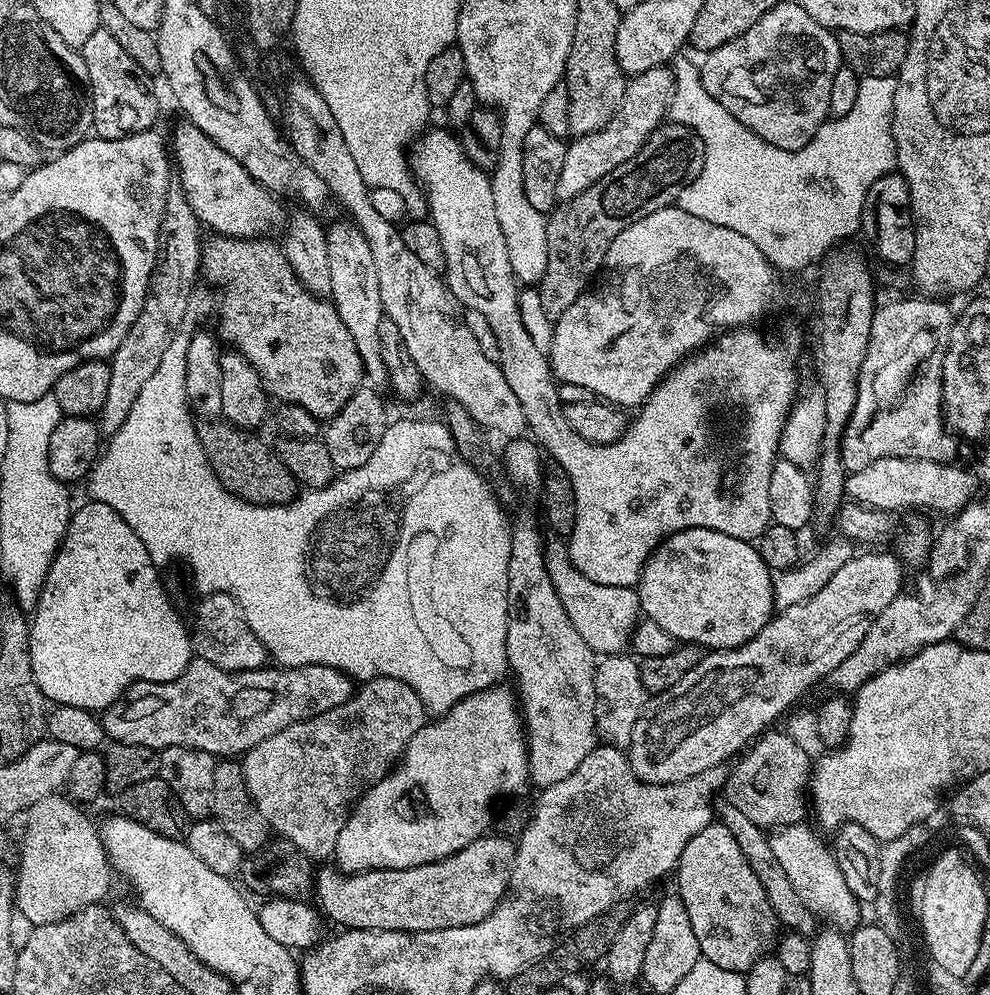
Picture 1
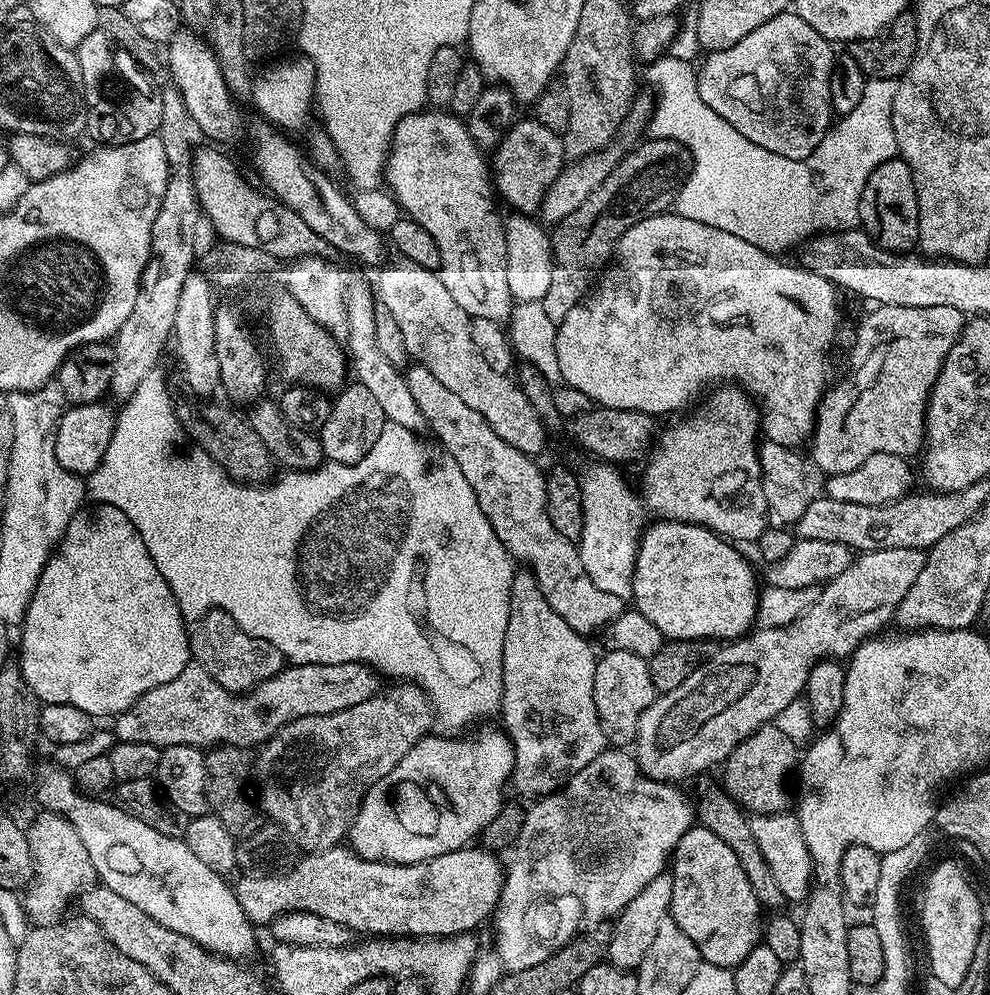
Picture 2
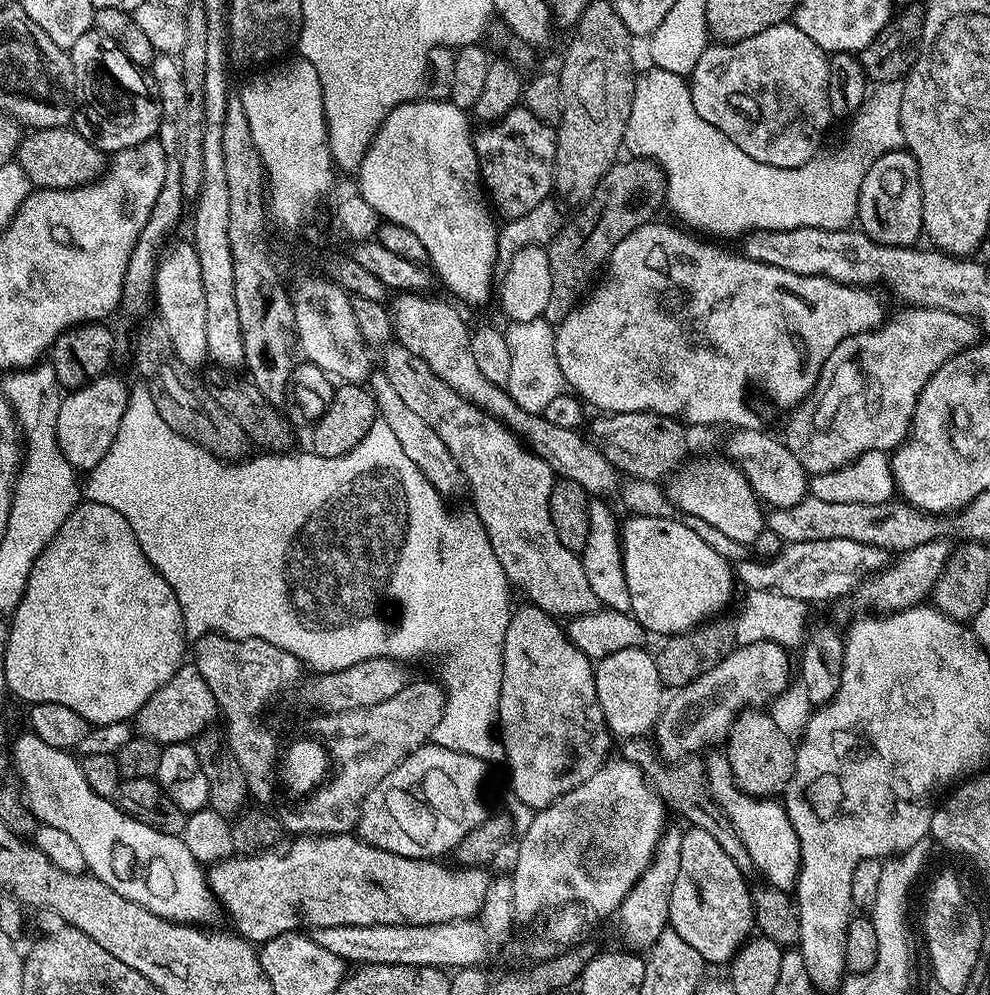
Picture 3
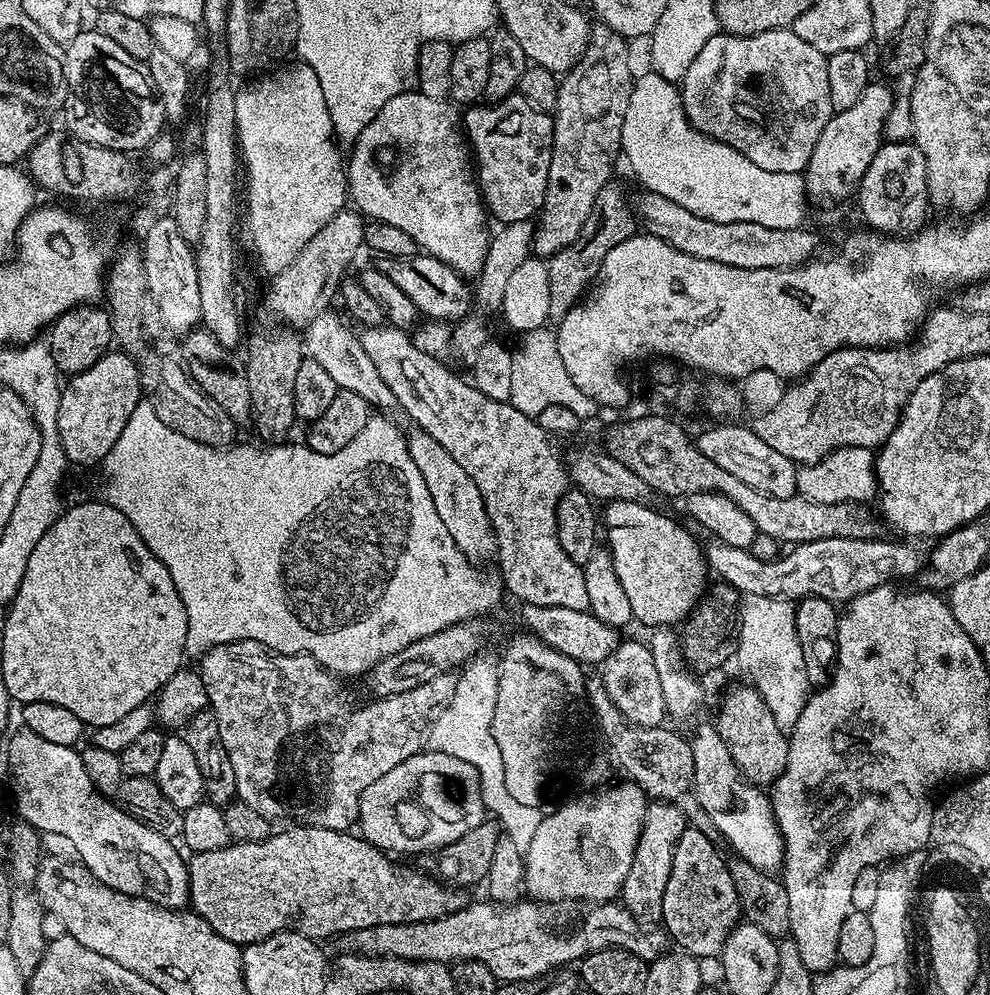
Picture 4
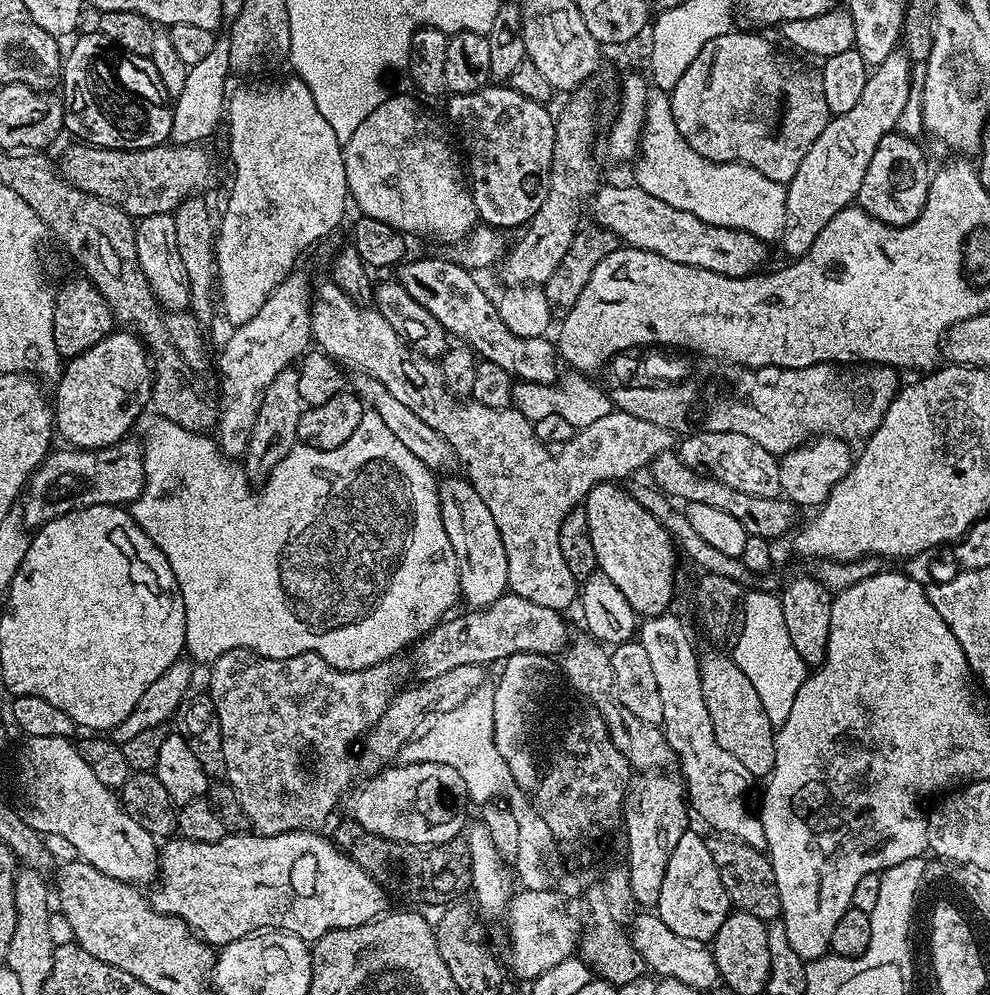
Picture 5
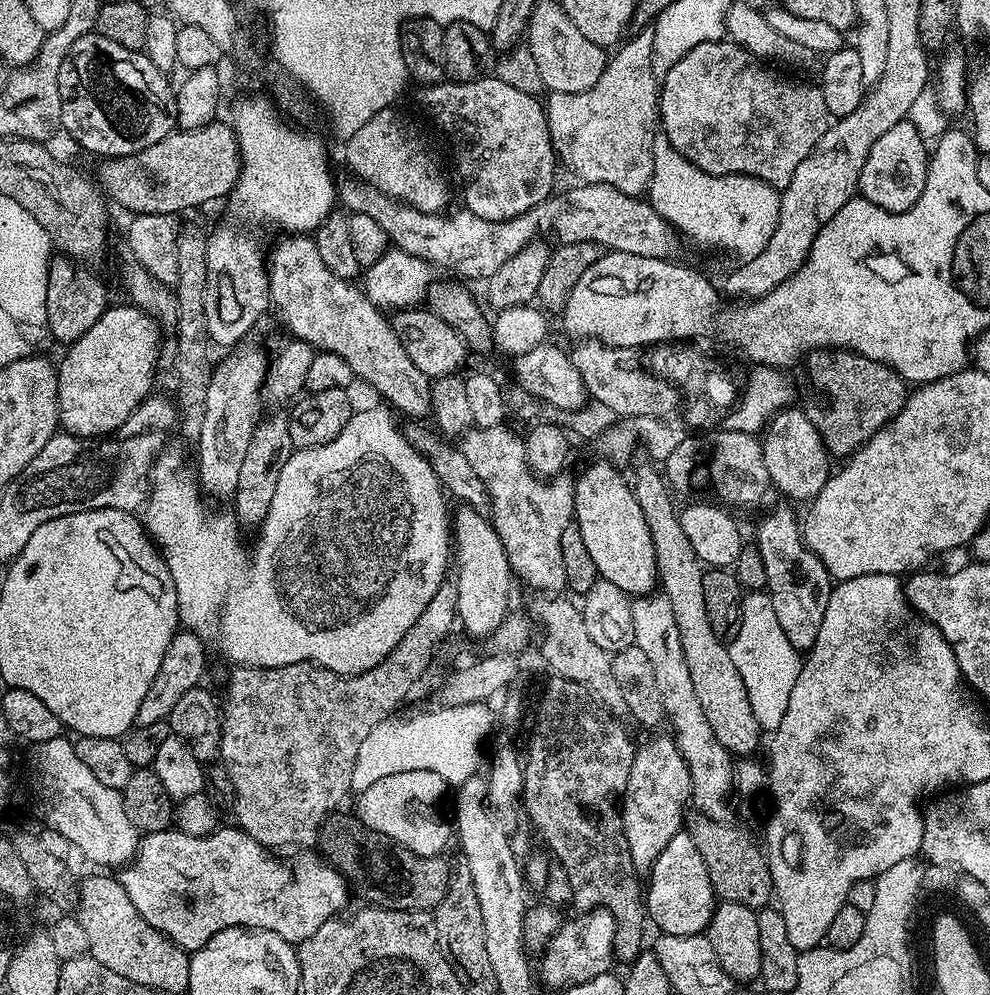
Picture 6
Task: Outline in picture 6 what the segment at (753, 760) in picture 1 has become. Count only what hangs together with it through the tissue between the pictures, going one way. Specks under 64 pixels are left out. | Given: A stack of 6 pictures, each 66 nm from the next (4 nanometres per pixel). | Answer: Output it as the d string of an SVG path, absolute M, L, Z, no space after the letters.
M644 462L637 470L632 493L638 498L638 506L646 518L646 526L654 542L658 584L663 595L670 598L674 622L678 622L682 654L686 654L686 667L694 681L694 694L698 694L702 714L706 714L706 722L710 722L714 738L722 742L727 752L742 758L751 757L755 753L752 751L760 744L762 729L754 718L754 710L750 710L750 698L742 683L742 676L738 674L738 666L734 666L730 658L728 644L714 630L714 626L710 626L710 614L706 614L706 598L702 590L705 565L696 559L694 546L690 546L690 538L686 538L686 530L680 522L678 508L672 505L673 497L665 477L661 473L659 476L651 467L655 468L651 463Z

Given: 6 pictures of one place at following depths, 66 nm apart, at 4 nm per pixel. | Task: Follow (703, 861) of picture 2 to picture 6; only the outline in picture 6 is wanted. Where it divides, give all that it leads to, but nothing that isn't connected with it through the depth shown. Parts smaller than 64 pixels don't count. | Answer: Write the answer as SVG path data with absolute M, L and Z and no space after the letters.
M681 830L678 834L674 834L674 838L670 838L670 842L667 843L666 848L662 850L662 854L658 854L658 858L652 864L652 870L646 880L646 912L654 923L660 927L659 931L666 936L698 936L707 933L708 923L710 918L714 914L716 905L718 903L718 897L716 895L716 889L712 887L710 882L710 874L706 874L706 862L702 862L702 854L698 854L698 846L694 846L694 838L690 838L690 834L687 830Z

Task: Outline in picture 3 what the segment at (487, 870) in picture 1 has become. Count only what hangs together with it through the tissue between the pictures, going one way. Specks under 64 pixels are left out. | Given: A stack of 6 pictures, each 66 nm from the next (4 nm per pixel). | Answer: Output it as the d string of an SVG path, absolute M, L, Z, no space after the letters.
M300 834L295 837L296 840L292 845L289 846L285 852L278 852L279 850L267 850L263 852L258 852L256 855L239 855L233 854L228 857L228 859L223 860L222 862L218 862L217 864L211 865L207 869L206 875L208 877L208 887L212 889L212 895L216 897L219 907L221 909L224 908L228 911L228 916L232 919L232 924L237 933L243 936L245 940L252 941L253 945L259 946L265 944L270 938L274 938L275 936L281 936L284 932L291 932L293 930L299 929L303 926L305 929L311 930L314 928L325 928L326 926L346 926L349 924L350 926L374 926L375 924L445 924L446 922L454 922L455 920L471 920L473 918L479 917L480 908L483 906L483 899L486 898L486 890L490 881L489 874L487 875L484 872L485 869L480 866L453 866L451 863L448 864L440 864L444 862L437 862L432 858L425 858L422 860L411 860L408 856L399 856L398 854L394 854L393 852L387 852L386 850L382 850L381 848L375 848L372 844L368 844L365 840L360 839L359 835L356 834L345 834L343 836L314 836L311 834Z

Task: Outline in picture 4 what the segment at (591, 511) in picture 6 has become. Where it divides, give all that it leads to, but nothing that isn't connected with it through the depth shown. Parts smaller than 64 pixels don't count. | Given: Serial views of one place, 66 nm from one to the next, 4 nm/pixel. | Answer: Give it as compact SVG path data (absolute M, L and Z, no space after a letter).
M614 501L605 503L602 508L602 524L608 527L606 547L612 553L614 574L618 574L618 582L622 582L624 597L626 602L630 602L633 621L637 625L645 624L648 630L676 626L687 620L710 584L710 571L703 549L696 546L691 536L676 521L652 508L637 501Z

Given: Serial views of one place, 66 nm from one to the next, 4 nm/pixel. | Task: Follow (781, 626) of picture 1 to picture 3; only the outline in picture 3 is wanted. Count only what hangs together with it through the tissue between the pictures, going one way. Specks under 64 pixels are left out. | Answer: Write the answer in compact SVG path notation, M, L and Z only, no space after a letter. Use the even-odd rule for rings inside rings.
M948 538L932 540L929 544L910 549L909 552L899 553L887 567L860 584L858 596L861 602L876 614L891 614L900 612L903 608L917 607L929 597L938 578L948 567L954 552L950 541ZM754 642L732 649L718 666L706 670L694 682L679 689L676 696L660 710L654 729L654 744L665 761L683 760L689 754L700 754L728 739L732 723L741 712L771 705L788 689L794 676L794 664L788 661L789 649L774 642Z

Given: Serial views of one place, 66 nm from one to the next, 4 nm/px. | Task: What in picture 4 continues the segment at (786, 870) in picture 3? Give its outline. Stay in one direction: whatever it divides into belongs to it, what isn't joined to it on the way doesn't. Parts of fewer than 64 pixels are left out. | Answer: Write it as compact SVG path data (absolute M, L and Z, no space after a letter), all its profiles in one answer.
M715 723L700 724L696 733L690 736L692 754L694 756L694 782L692 791L696 794L696 800L710 814L710 822L720 832L720 840L726 842L736 851L739 859L750 862L750 866L757 867L763 872L779 873L784 867L784 839L780 836L780 828L772 817L772 801L769 793L763 787L749 784L748 779L738 770L734 758L730 758L730 750L726 750L726 742L722 742L720 732Z

